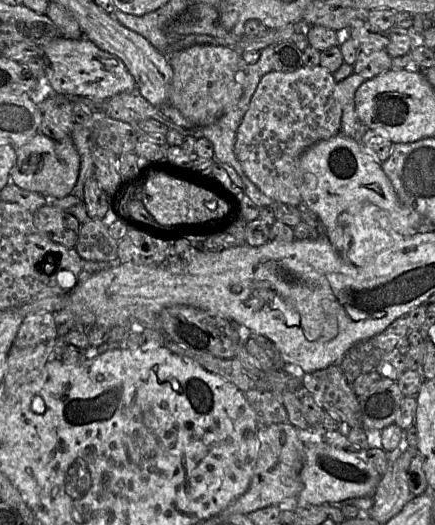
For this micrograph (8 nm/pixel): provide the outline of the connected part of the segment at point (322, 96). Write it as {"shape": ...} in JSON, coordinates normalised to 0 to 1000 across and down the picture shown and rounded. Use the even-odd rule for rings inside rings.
{"shape":[[[697,126],[676,137],[625,135],[598,152],[545,248],[538,284],[563,333],[605,370],[632,385],[678,394],[694,385],[683,356],[683,320],[692,295],[724,272],[782,251],[786,206],[770,187],[772,160],[766,139],[738,126]]]}

